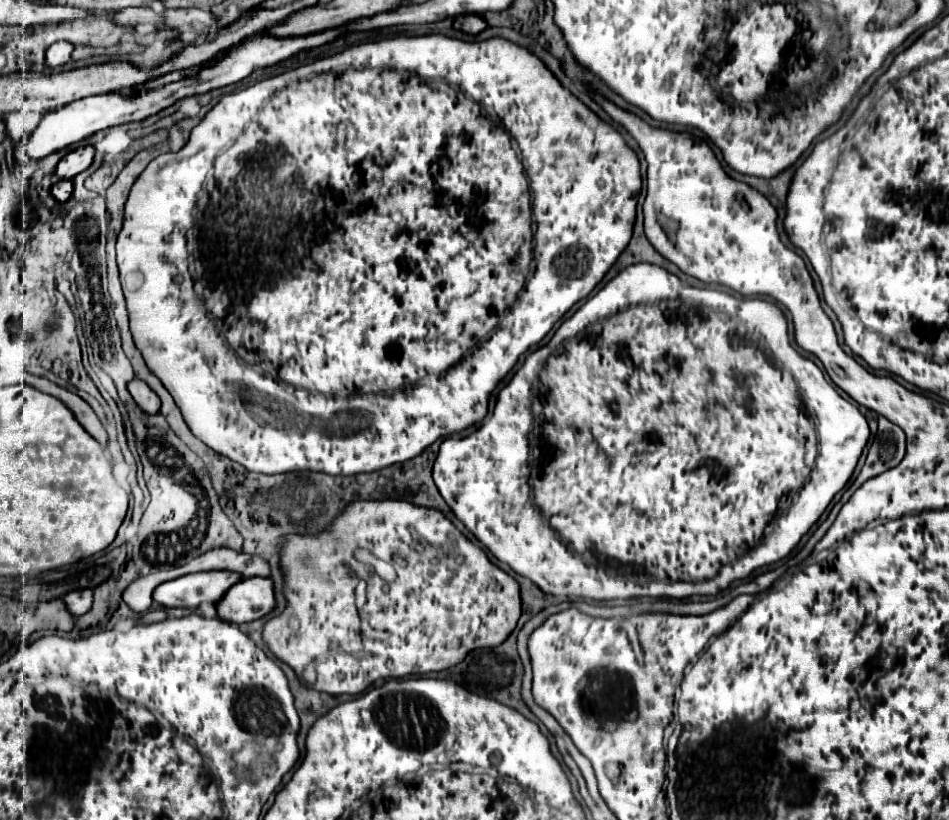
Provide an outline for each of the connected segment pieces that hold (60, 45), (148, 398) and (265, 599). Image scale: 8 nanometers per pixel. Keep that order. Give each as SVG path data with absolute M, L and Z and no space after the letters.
M56 41L46 51L46 63L48 67L60 67L70 61L70 55L74 51L74 45L70 41Z
M132 379L132 381L128 383L128 391L130 391L130 395L134 397L136 405L138 405L144 413L156 415L156 413L160 411L160 399L158 399L158 395L156 395L150 387L146 387L146 383L142 383L140 379Z
M268 577L240 579L224 599L216 603L216 613L226 623L248 623L268 615L274 609L274 587Z

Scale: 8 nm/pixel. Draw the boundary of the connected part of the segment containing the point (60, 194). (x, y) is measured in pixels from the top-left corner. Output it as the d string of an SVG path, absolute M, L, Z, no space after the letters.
M60 179L54 187L52 187L52 195L58 199L58 201L68 201L72 197L72 191L74 191L74 181L72 179Z

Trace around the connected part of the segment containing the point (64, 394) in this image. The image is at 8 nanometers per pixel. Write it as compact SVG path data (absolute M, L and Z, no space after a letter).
M24 373L24 381L26 381L28 385L32 385L32 387L40 389L42 393L48 393L48 395L60 399L60 401L74 413L74 417L78 419L78 423L80 423L102 447L108 445L108 433L104 431L104 427L102 427L102 423L98 421L96 413L92 411L92 407L90 407L84 399L80 399L76 393L70 393L68 389L64 389L64 387L60 387L60 385L48 381L48 379L44 379L44 377L36 377L36 375Z

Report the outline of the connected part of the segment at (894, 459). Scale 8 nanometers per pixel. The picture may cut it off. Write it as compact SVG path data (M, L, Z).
M886 417L878 419L878 433L870 445L866 463L860 471L860 475L854 481L854 487L860 487L870 477L876 477L892 467L896 467L906 451L906 435L904 431L890 423Z

